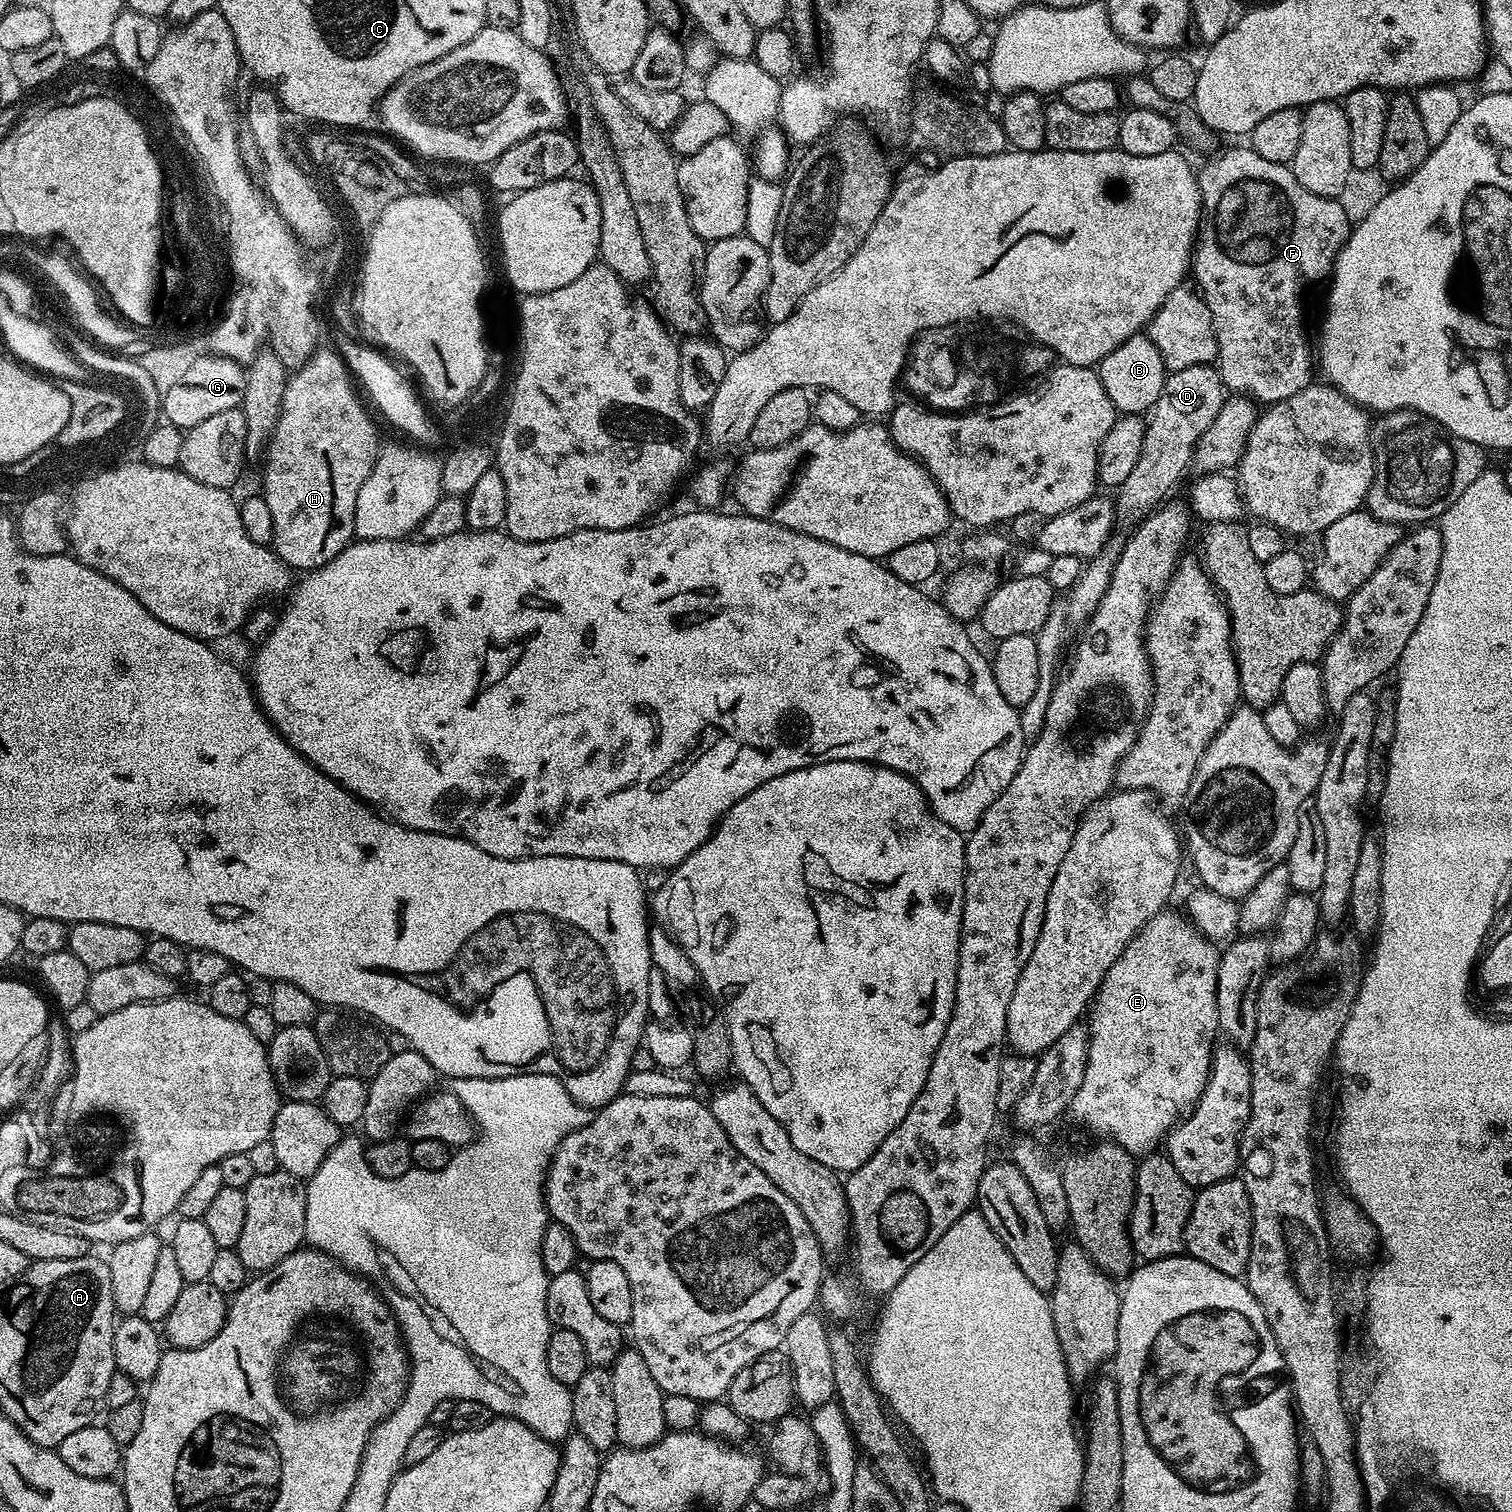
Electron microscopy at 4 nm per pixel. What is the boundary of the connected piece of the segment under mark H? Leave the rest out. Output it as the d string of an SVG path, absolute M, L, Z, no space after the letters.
M317 351L308 363L289 375L285 397L282 398L281 416L266 445L268 469L264 472L262 495L273 519L270 544L281 562L292 570L321 568L353 543L358 490L362 490L362 482L370 478L382 451L376 424L356 397L358 388L349 368L338 351L324 351Z

